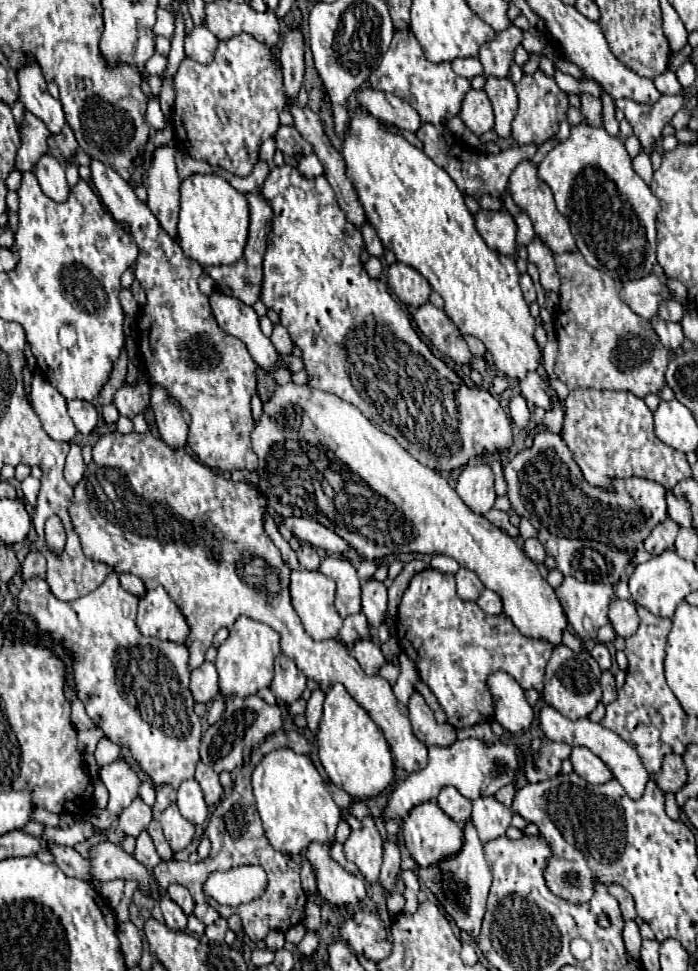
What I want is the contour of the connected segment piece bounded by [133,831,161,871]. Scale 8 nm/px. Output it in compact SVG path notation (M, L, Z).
M143 831L143 833L137 837L137 849L135 849L135 855L133 855L133 857L135 857L139 863L143 863L143 865L147 867L147 871L153 871L153 869L161 863L161 859L159 859L159 855L157 855L153 843L151 843L151 837L147 835L147 831Z

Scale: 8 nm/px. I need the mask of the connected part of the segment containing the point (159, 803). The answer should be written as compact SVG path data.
M161 787L161 789L157 791L157 801L155 801L155 805L153 805L153 817L159 817L161 811L165 811L171 803L175 803L175 795L177 795L175 789L171 789L171 787Z

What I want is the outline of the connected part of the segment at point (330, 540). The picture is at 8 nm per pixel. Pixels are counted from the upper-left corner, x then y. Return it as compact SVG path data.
M285 517L283 523L297 539L301 539L313 547L321 547L329 553L339 553L339 555L343 555L349 549L349 545L337 533L329 531L327 527L319 525L317 521L309 521L303 517Z

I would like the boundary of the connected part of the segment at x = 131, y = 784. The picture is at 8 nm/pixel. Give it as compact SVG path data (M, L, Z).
M123 759L101 767L99 777L109 791L109 805L103 811L93 810L88 816L88 821L99 829L109 829L112 822L119 817L119 813L125 807L129 807L131 801L137 797L141 781L131 769L131 765Z

